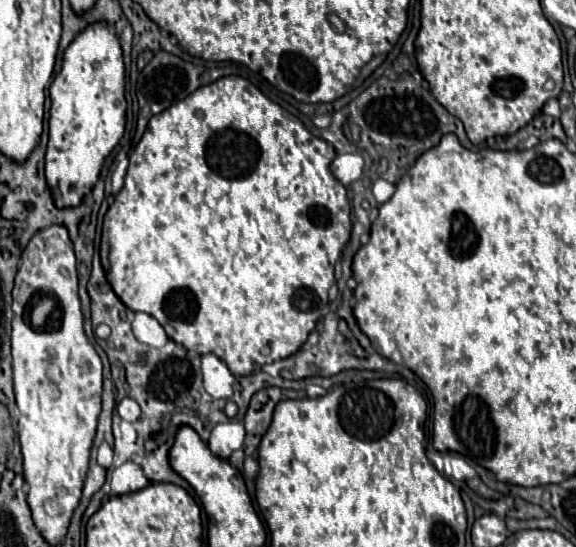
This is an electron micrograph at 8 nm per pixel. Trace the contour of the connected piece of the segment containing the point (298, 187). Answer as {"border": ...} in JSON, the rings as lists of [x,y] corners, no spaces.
{"border":[[[225,76],[207,86],[197,88],[187,98],[155,114],[143,138],[129,156],[129,168],[121,192],[105,214],[103,234],[109,242],[109,270],[107,282],[117,298],[133,312],[151,314],[167,332],[167,336],[197,354],[215,354],[221,358],[233,376],[247,376],[263,364],[283,360],[297,352],[297,348],[315,330],[321,308],[327,306],[329,288],[335,284],[335,262],[351,234],[351,204],[345,186],[331,174],[329,164],[335,150],[325,140],[313,136],[299,118],[271,102],[257,86],[241,76]]]}

